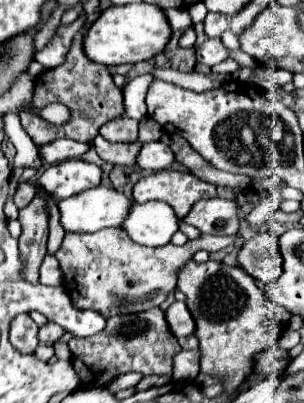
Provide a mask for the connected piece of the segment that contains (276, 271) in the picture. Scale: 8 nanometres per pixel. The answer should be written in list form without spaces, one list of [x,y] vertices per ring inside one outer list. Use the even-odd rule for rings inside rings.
[[[260,230],[256,236],[244,242],[238,252],[238,266],[262,284],[270,284],[282,272],[280,236],[274,230]]]

